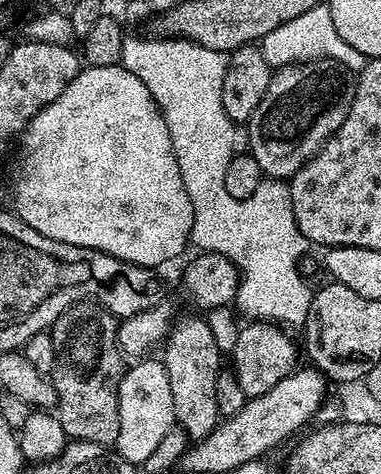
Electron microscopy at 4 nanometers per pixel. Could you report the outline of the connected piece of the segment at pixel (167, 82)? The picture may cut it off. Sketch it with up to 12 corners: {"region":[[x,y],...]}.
{"region":[[126,37],[193,205],[192,245],[239,271],[246,319],[299,325],[314,291],[293,206],[225,187],[229,54]]}

